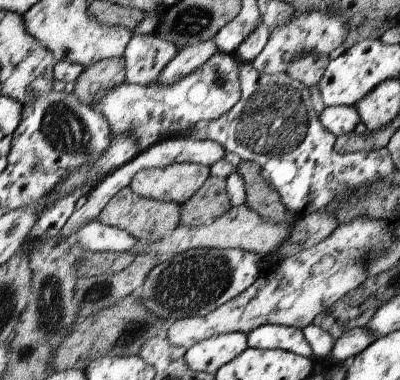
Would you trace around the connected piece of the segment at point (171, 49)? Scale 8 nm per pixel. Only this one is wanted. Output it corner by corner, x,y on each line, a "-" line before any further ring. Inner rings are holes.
155,33
136,35
124,50
125,76
129,84
156,84
160,72
178,53
178,47

